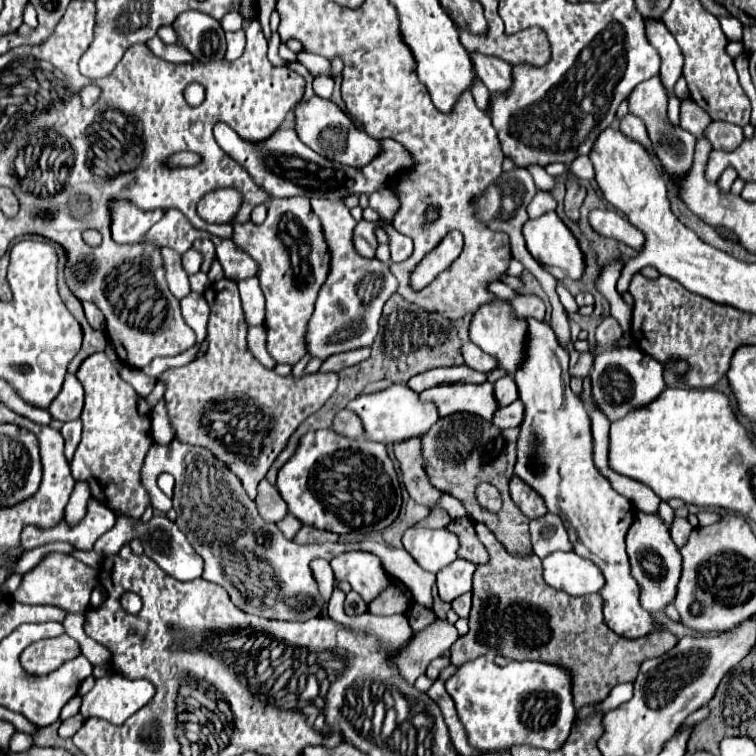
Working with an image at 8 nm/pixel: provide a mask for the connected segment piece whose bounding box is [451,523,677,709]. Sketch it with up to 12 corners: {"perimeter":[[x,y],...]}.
{"perimeter":[[477,523],[463,665],[489,651],[563,665],[575,707],[635,681],[671,631],[625,639],[601,595],[545,583]]}

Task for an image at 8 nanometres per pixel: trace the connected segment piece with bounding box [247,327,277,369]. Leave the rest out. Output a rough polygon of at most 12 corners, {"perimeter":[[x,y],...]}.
{"perimeter":[[249,327],[249,349],[269,369],[273,357],[265,351],[265,327]]}

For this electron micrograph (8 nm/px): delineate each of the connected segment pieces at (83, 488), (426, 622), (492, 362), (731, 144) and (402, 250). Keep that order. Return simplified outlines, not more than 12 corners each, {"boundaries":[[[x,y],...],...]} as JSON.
{"boundaries":[[[87,485],[73,489],[65,521],[69,525],[85,517],[89,497]],[[419,603],[407,609],[411,639],[437,621],[431,609]],[[471,341],[461,349],[465,363],[477,371],[497,369],[497,359]],[[713,121],[705,135],[715,149],[733,151],[745,139],[739,125]],[[385,227],[391,261],[405,261],[413,253],[413,240]]]}

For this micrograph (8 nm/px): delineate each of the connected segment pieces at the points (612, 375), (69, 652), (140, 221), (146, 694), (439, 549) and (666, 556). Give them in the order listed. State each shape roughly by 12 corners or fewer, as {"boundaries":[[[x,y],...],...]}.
{"boundaries":[[[639,347],[597,353],[593,401],[611,423],[665,389]],[[65,633],[21,653],[27,673],[47,675],[81,655]],[[113,201],[111,237],[137,243],[161,217],[129,201]],[[107,673],[83,695],[81,715],[123,725],[151,701],[149,681]],[[409,527],[405,551],[431,573],[457,559],[449,529]],[[637,511],[625,539],[641,605],[675,599],[681,553],[657,513]]]}

